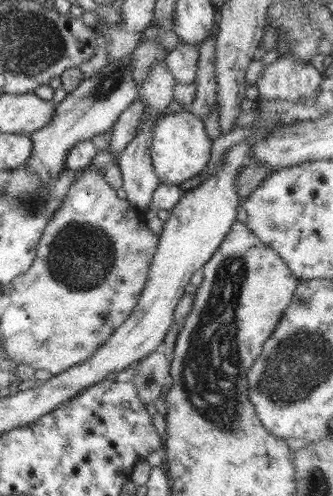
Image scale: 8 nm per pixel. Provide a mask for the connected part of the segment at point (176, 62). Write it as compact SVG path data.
M180 42L177 48L167 54L164 58L166 67L177 83L191 84L194 82L199 55L198 45L186 42Z

